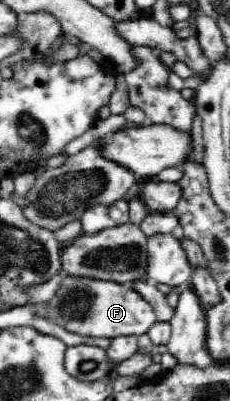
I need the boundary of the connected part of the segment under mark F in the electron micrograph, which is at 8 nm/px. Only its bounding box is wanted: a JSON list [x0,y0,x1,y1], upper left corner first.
[45,276,158,339]

